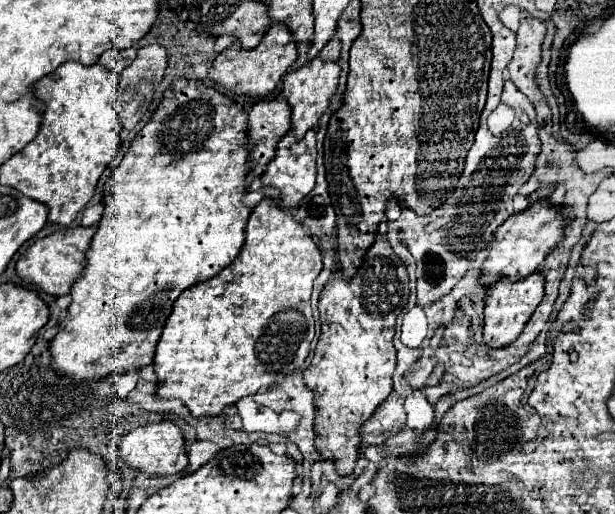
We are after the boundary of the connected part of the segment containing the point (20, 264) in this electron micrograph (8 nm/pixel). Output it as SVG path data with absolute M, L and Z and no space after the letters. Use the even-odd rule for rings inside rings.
M79 225L79 227L65 229L65 231L57 231L43 239L37 239L17 261L17 273L49 295L55 295L55 297L67 295L71 291L71 285L83 273L85 251L95 235L95 229L97 227L81 227Z

